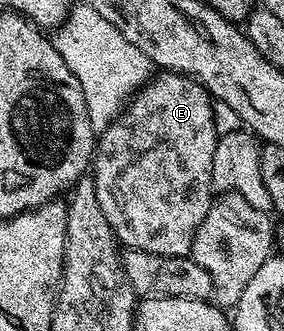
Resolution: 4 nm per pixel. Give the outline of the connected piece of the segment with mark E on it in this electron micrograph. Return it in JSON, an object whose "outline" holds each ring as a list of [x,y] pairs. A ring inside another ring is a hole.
{"outline":[[[160,70],[131,96],[119,118],[98,136],[93,160],[97,202],[101,205],[101,213],[105,213],[105,221],[109,221],[115,238],[124,248],[169,257],[191,254],[193,237],[211,208],[213,153],[219,136],[219,130],[215,128],[215,103],[210,92],[188,75]]]}

